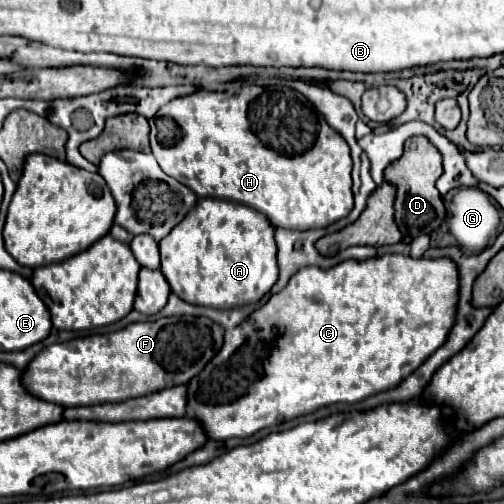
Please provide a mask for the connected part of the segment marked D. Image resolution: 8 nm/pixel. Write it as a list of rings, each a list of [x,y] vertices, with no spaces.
[[[423,136],[407,140],[403,156],[385,168],[385,176],[383,176],[385,182],[389,182],[397,188],[395,222],[403,236],[417,238],[421,234],[431,234],[445,220],[445,206],[443,206],[443,200],[441,200],[437,188],[435,188],[435,182],[441,176],[441,172],[443,172],[441,154]]]

